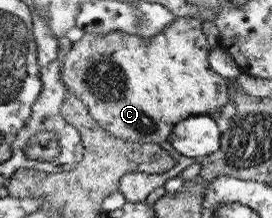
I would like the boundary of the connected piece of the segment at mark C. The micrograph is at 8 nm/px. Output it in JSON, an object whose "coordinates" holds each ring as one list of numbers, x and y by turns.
{"coordinates":[[175,17,169,26,152,38,128,35,124,31,102,33,85,33,81,40,72,43,65,54,62,54,64,69,61,80,68,91,72,91,88,110,90,118,99,124,108,134,130,142,156,144,167,150,174,158,174,166,165,173,127,172,120,178,119,191,130,202,142,202,156,188,164,186,170,178,178,177,188,166,200,160,182,156,171,145,171,133,176,125,186,118,197,115,209,115,216,108,224,108,229,102,226,96,227,82,210,70,208,64,208,40,202,32,200,19]]}

